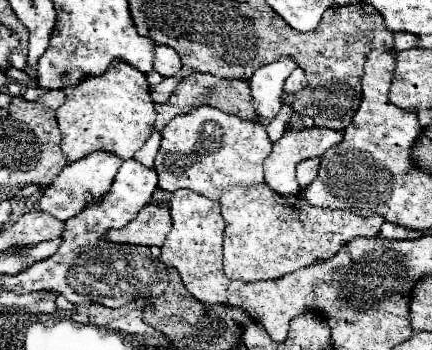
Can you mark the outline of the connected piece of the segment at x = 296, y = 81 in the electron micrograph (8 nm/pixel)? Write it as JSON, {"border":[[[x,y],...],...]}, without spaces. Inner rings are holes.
{"border":[[[296,68],[296,70],[292,72],[292,76],[286,80],[284,92],[286,92],[286,94],[292,94],[292,92],[298,92],[298,90],[302,90],[302,88],[306,88],[306,76],[304,76],[302,68]]]}

